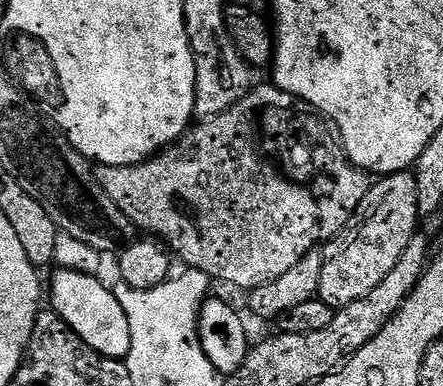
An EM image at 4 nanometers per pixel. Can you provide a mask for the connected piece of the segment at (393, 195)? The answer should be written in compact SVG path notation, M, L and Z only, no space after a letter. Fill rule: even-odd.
M404 171L380 176L376 181L379 182L376 185L374 182L364 192L363 200L357 206L358 212L363 214L331 239L327 250L321 253L323 266L317 297L336 311L376 289L385 275L399 262L404 247L416 232L415 217L420 216L420 192L415 185L414 176Z

